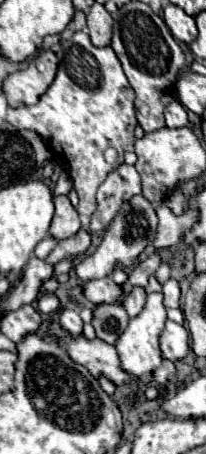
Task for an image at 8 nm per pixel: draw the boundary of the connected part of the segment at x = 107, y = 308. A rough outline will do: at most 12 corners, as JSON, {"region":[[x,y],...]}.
{"region":[[98,305],[92,325],[96,337],[116,343],[128,325],[120,305]]}

